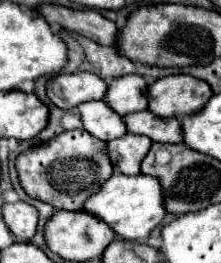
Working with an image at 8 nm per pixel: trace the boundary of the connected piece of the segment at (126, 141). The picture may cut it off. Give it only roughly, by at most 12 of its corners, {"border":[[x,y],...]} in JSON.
{"border":[[123,134],[107,142],[109,160],[127,176],[149,148],[147,136]]}

